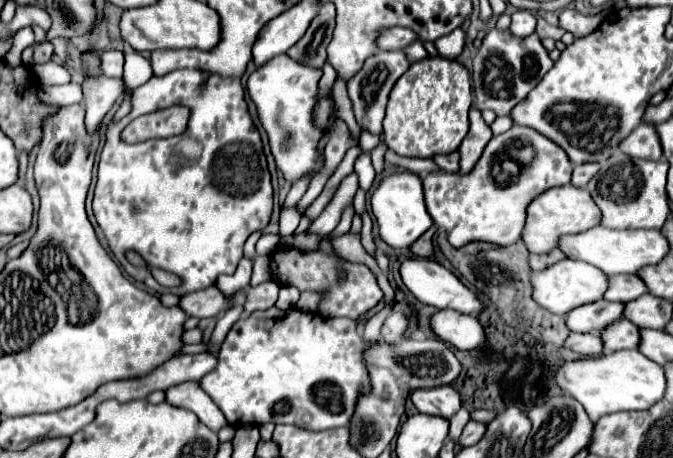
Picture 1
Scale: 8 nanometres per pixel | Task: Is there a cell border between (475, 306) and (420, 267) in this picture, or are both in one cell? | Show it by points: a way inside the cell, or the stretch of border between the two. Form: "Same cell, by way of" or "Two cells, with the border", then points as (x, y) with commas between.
Same cell, by way of (465, 296), (433, 283)

